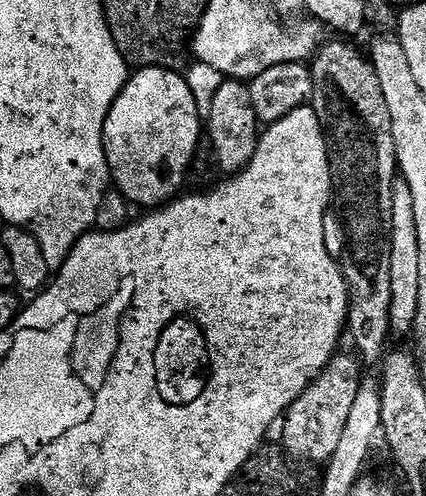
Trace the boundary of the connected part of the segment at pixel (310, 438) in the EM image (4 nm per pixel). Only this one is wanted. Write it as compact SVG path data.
M342 355L332 357L331 362L319 372L318 379L312 381L307 390L288 407L281 421L281 426L283 425L281 445L292 462L326 463L336 450L345 423L348 422L349 411L352 410L353 402L356 400L361 380L360 362L352 357Z

